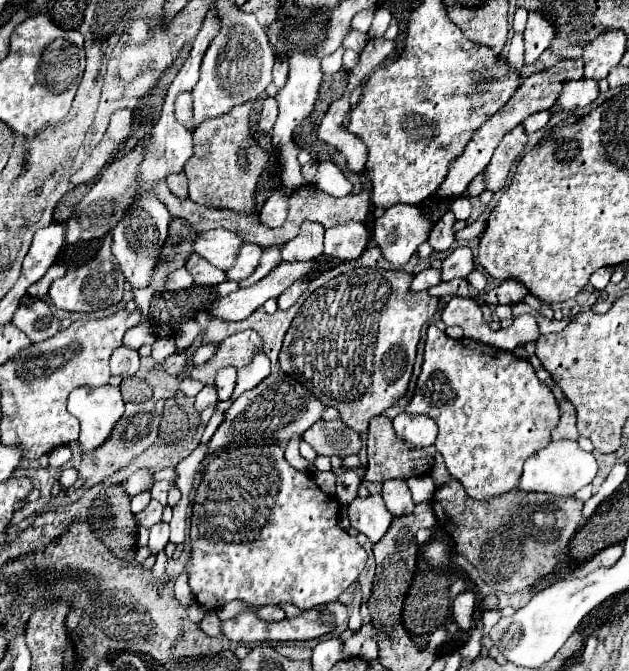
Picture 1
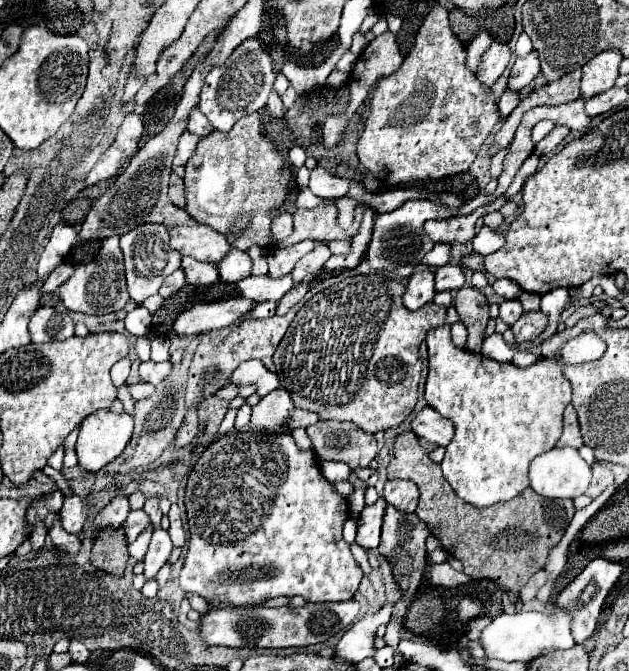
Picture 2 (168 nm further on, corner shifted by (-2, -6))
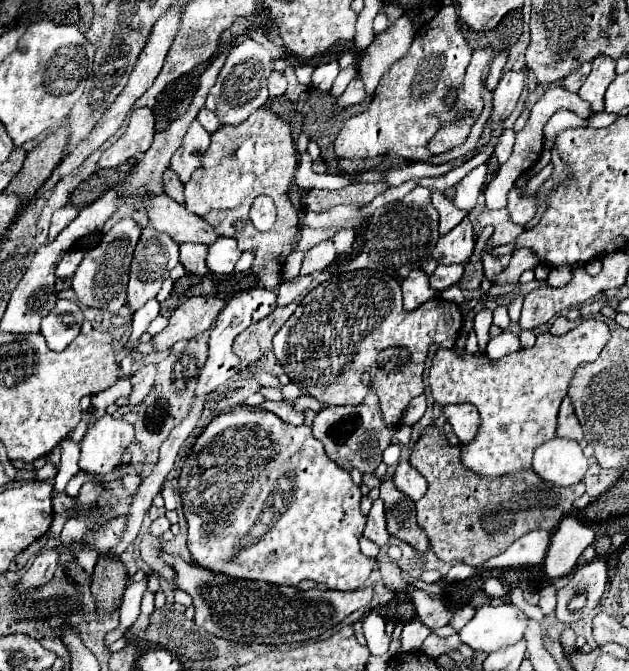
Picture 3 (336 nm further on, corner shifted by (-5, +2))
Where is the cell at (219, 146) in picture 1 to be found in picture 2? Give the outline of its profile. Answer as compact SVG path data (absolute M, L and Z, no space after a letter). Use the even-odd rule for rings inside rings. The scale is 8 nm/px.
M256 112L242 116L228 134L210 132L200 138L196 154L186 164L186 212L200 224L208 224L220 234L228 236L238 250L248 250L258 244L262 248L274 244L270 236L272 208L286 200L286 186L290 172L276 152L274 144L260 130L260 116Z

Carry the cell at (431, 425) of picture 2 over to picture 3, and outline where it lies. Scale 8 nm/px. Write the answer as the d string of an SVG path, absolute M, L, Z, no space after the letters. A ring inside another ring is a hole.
M469 402L463 404L449 404L445 406L445 416L453 426L453 432L457 434L461 444L469 444L481 426L481 416L477 412L477 408Z

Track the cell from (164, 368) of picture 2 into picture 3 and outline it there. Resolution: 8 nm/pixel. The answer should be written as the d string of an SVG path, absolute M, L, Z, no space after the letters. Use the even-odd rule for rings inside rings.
M147 364L143 366L139 372L135 372L131 376L132 392L129 396L129 406L137 406L141 400L149 393L153 386L153 378L155 378L155 366Z

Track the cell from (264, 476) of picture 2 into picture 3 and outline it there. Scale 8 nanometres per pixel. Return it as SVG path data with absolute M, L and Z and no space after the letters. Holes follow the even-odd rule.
M235 408L231 412L215 416L203 434L195 440L191 454L187 456L181 474L179 474L179 494L181 494L181 504L183 504L183 514L187 518L187 544L191 550L191 556L197 564L203 568L209 568L213 572L221 572L227 576L237 576L245 580L263 580L271 584L287 584L287 586L297 586L301 580L315 580L319 584L327 584L331 590L357 590L363 586L363 582L369 578L373 568L377 568L377 560L371 560L361 554L359 550L359 538L365 528L365 514L361 512L361 490L359 486L351 480L351 474L345 472L343 468L337 468L333 460L327 458L325 448L315 440L311 434L311 428L301 424L301 426L291 426L277 418L273 412L267 412L263 408Z

